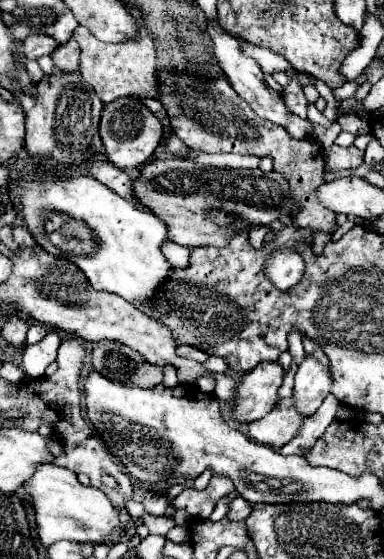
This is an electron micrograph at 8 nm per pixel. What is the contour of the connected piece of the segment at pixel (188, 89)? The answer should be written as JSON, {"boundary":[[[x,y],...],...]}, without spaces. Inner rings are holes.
{"boundary":[[[162,72],[158,76],[158,82],[160,82],[160,90],[156,98],[164,104],[176,136],[186,146],[202,152],[238,152],[238,154],[272,156],[274,170],[282,172],[290,180],[292,198],[300,206],[300,212],[294,214],[292,218],[294,226],[314,228],[314,230],[332,230],[336,212],[322,206],[316,194],[316,190],[326,182],[324,154],[320,152],[318,142],[306,140],[306,138],[294,140],[288,136],[286,128],[256,116],[254,110],[232,90],[226,78],[204,82],[188,74]]]}

